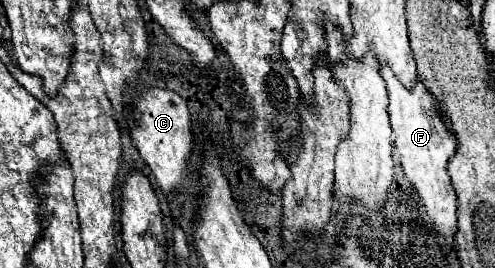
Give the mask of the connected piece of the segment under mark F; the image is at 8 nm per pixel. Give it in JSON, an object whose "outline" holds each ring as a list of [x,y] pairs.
{"outline":[[[381,67],[381,77],[385,79],[389,91],[389,117],[393,127],[393,143],[399,149],[405,177],[415,187],[419,205],[425,209],[431,225],[439,229],[439,239],[453,249],[457,233],[457,217],[455,217],[457,195],[451,187],[447,161],[455,153],[455,137],[441,119],[441,113],[437,111],[431,93],[427,93],[427,89],[421,83],[417,83],[411,91],[405,91],[389,67]]]}

